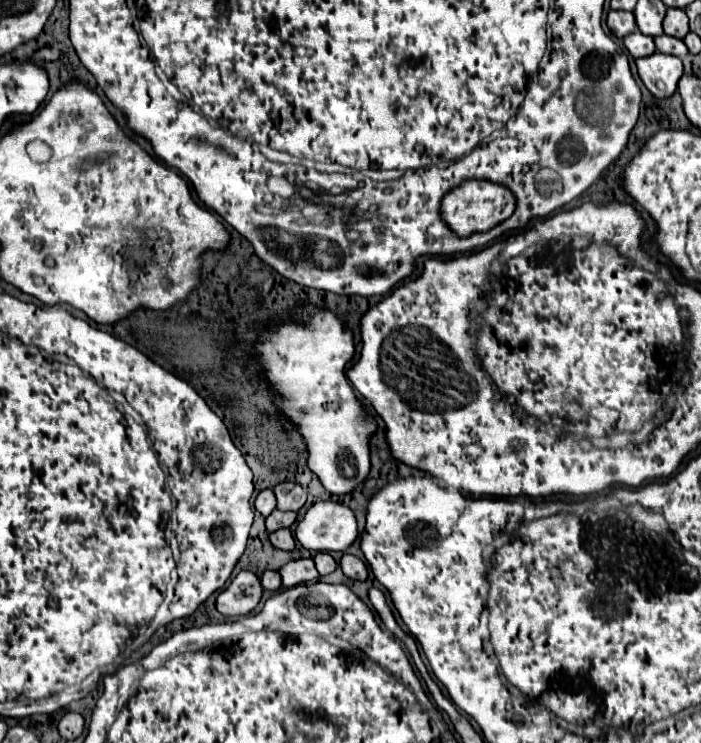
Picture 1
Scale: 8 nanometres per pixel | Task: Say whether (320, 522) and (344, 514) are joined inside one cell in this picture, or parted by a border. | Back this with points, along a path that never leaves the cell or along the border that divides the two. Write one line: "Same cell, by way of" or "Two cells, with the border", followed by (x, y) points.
Same cell, by way of (332, 518)

